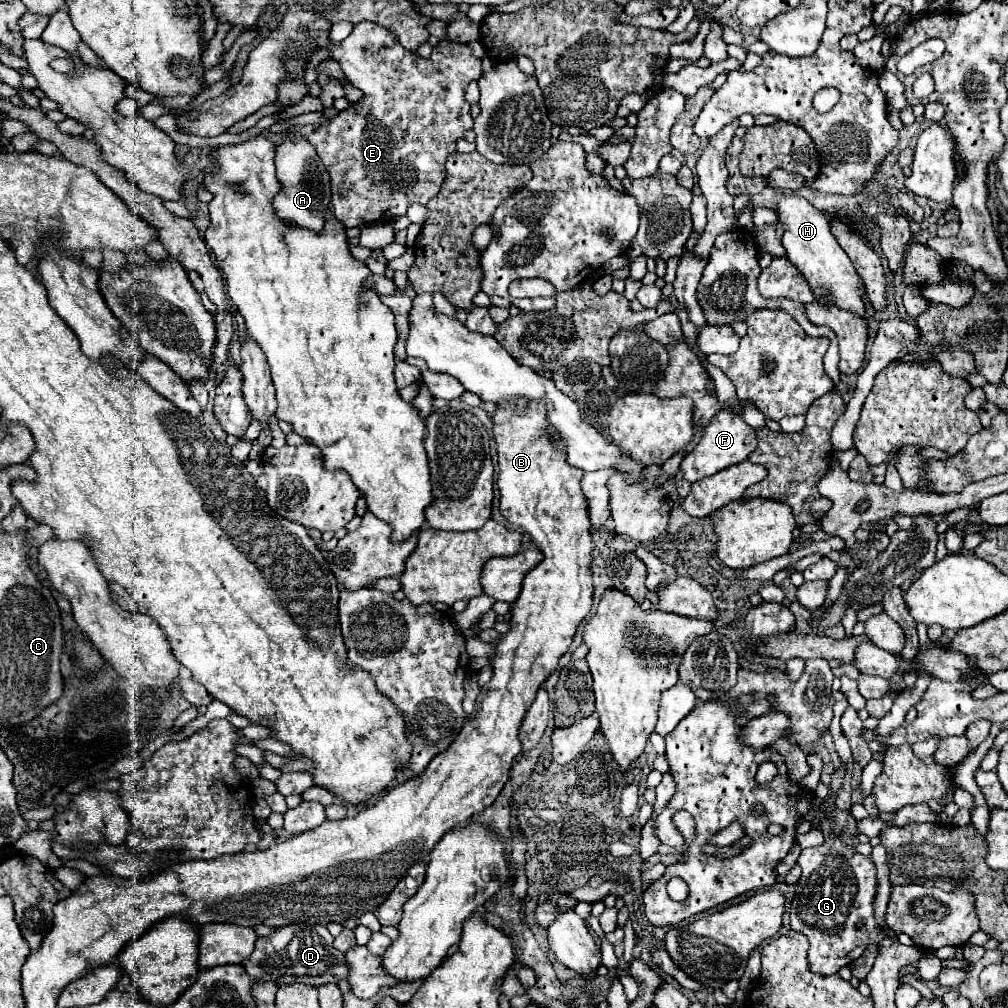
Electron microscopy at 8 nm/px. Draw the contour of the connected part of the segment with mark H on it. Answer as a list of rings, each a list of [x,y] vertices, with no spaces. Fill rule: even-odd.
[[[783,193],[781,195],[777,215],[785,227],[783,247],[787,251],[787,259],[803,273],[803,277],[807,279],[815,299],[819,303],[837,305],[839,309],[851,311],[853,315],[867,319],[865,297],[863,297],[865,295],[863,281],[857,275],[851,259],[847,259],[847,253],[839,247],[837,239],[831,235],[827,215],[817,211],[807,199],[803,199],[795,193]]]

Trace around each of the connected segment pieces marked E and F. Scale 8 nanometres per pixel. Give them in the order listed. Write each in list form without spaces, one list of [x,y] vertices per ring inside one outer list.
[[[315,19],[305,25],[307,35],[317,49],[327,49],[329,55],[341,65],[347,79],[363,91],[361,101],[349,105],[333,119],[323,121],[307,139],[315,145],[319,159],[329,169],[333,187],[333,215],[345,227],[357,227],[361,223],[389,221],[397,215],[405,215],[409,205],[425,205],[439,193],[445,179],[445,159],[455,151],[457,141],[473,127],[469,115],[469,103],[463,99],[465,87],[481,77],[481,59],[473,55],[469,45],[441,41],[433,47],[431,57],[423,59],[417,53],[399,45],[395,35],[375,23],[359,23],[343,43],[331,43],[331,21]]]
[[[719,411],[715,417],[711,417],[709,425],[703,429],[701,441],[681,461],[683,479],[689,483],[695,483],[709,475],[715,475],[717,471],[721,471],[729,465],[741,463],[751,455],[751,451],[755,451],[755,445],[757,445],[757,433],[739,415],[733,415],[729,411]]]

